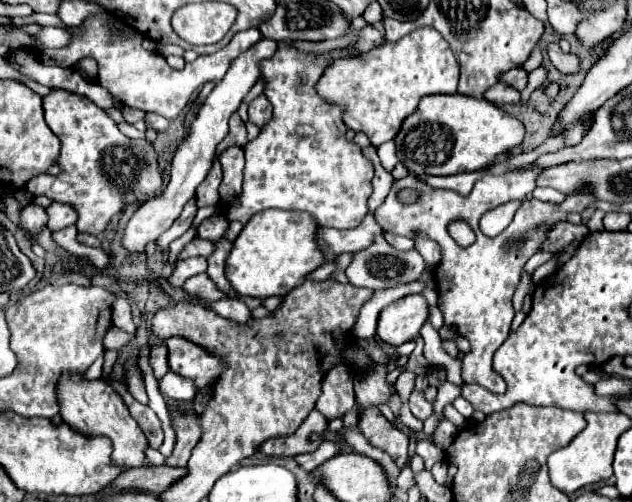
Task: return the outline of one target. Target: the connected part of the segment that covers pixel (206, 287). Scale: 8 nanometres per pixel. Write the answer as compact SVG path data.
M197 274L193 278L189 278L185 284L183 284L183 290L193 294L193 296L199 296L199 298L205 298L205 300L221 300L221 298L241 298L237 294L225 294L221 292L213 280L209 280L207 274Z

